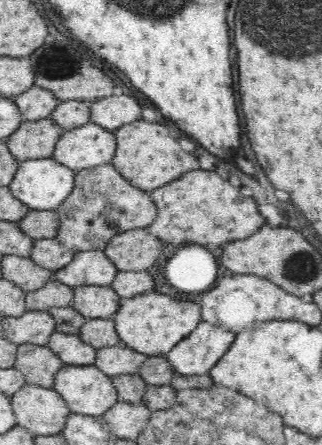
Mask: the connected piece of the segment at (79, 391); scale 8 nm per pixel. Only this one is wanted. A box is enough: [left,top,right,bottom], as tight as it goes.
[53,364,120,416]

